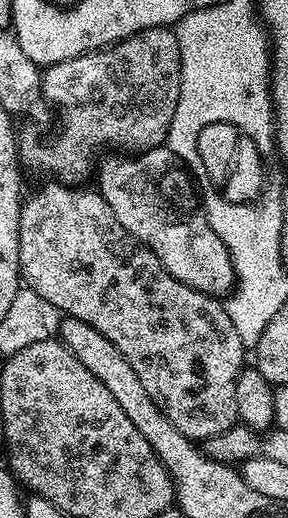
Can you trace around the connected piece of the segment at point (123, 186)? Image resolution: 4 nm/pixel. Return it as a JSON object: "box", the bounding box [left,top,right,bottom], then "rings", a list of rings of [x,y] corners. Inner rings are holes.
{"box":[97,147,236,296],"rings":[[[148,147],[139,150],[131,159],[106,159],[102,168],[97,168],[97,190],[112,205],[116,221],[120,221],[135,243],[147,247],[160,261],[160,265],[176,281],[188,285],[205,295],[229,296],[236,282],[232,257],[220,237],[212,229],[205,214],[183,213],[175,209],[159,194],[155,184],[146,180],[149,171],[165,173],[175,162],[173,153],[166,148]]]}

